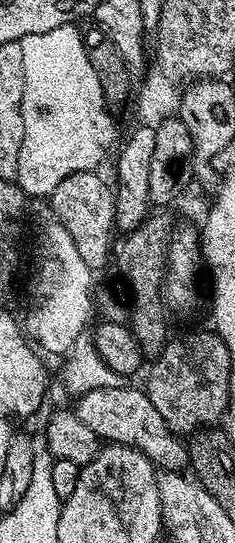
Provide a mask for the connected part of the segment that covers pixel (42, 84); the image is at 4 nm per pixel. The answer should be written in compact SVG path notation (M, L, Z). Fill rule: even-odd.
M76 26L47 29L45 33L27 35L19 40L23 49L23 141L19 149L16 184L26 196L52 195L55 185L73 173L97 171L105 154L113 147L113 119L109 116L107 100L100 87L99 77L89 60L87 43L81 40Z

